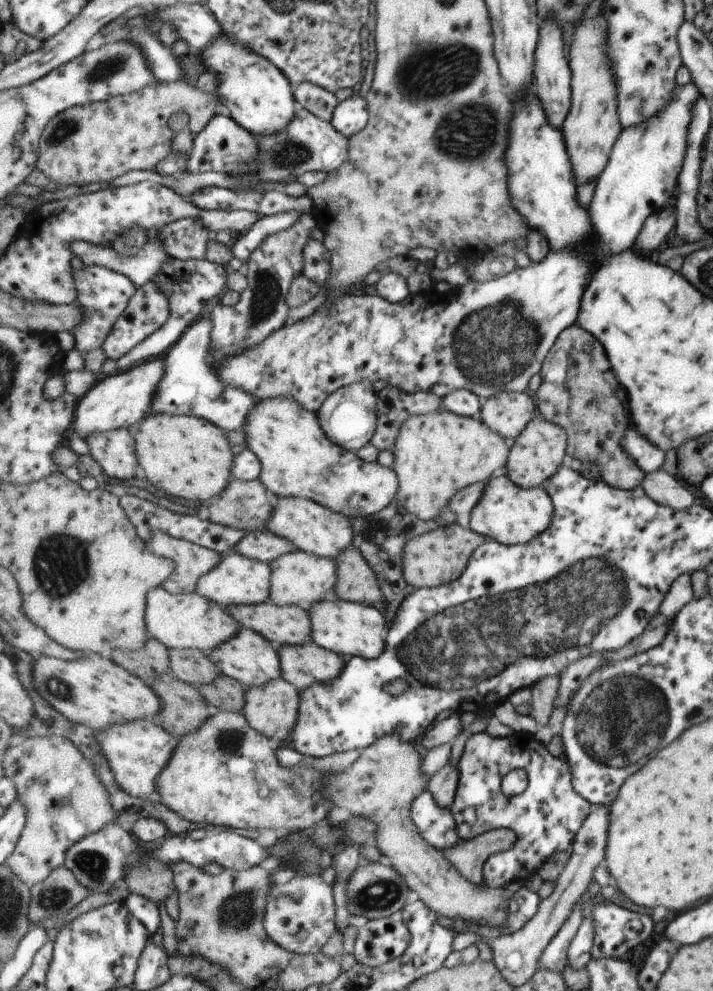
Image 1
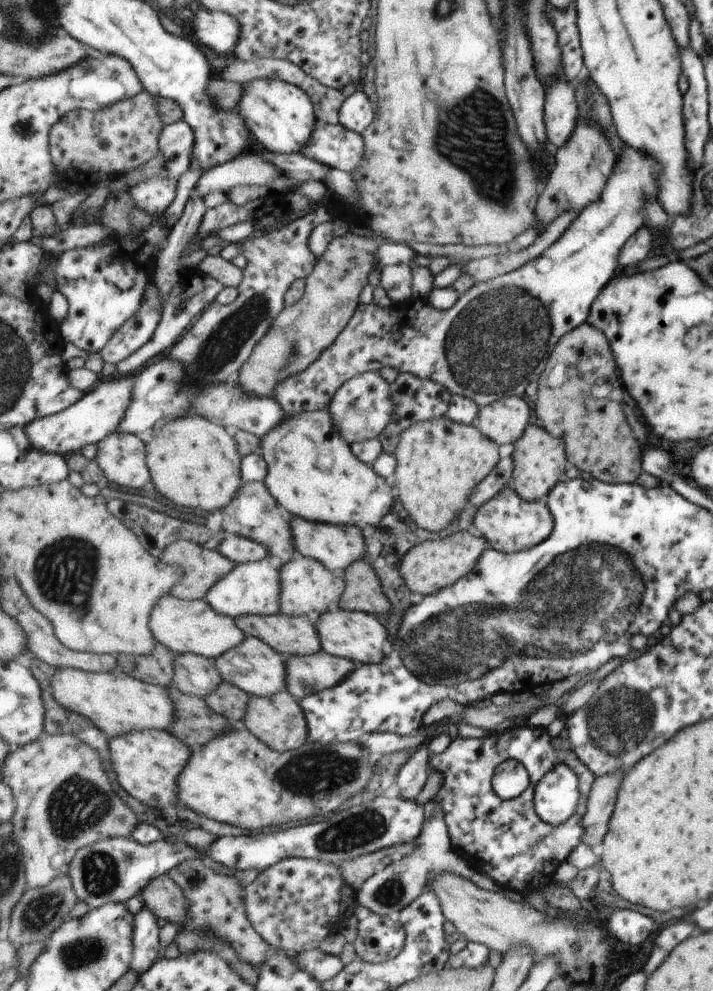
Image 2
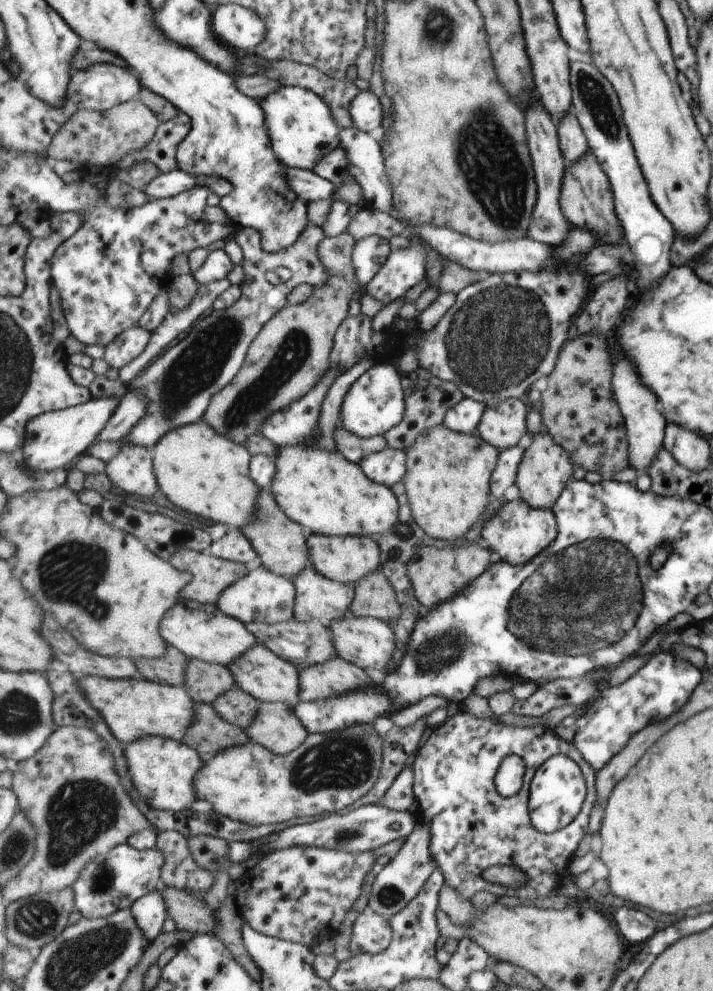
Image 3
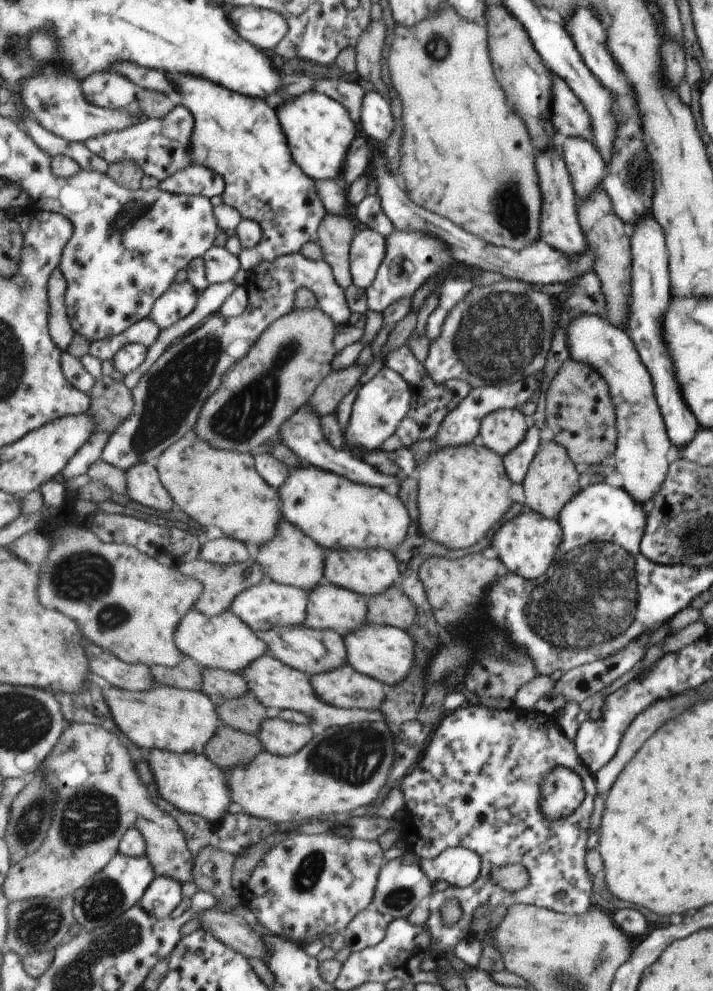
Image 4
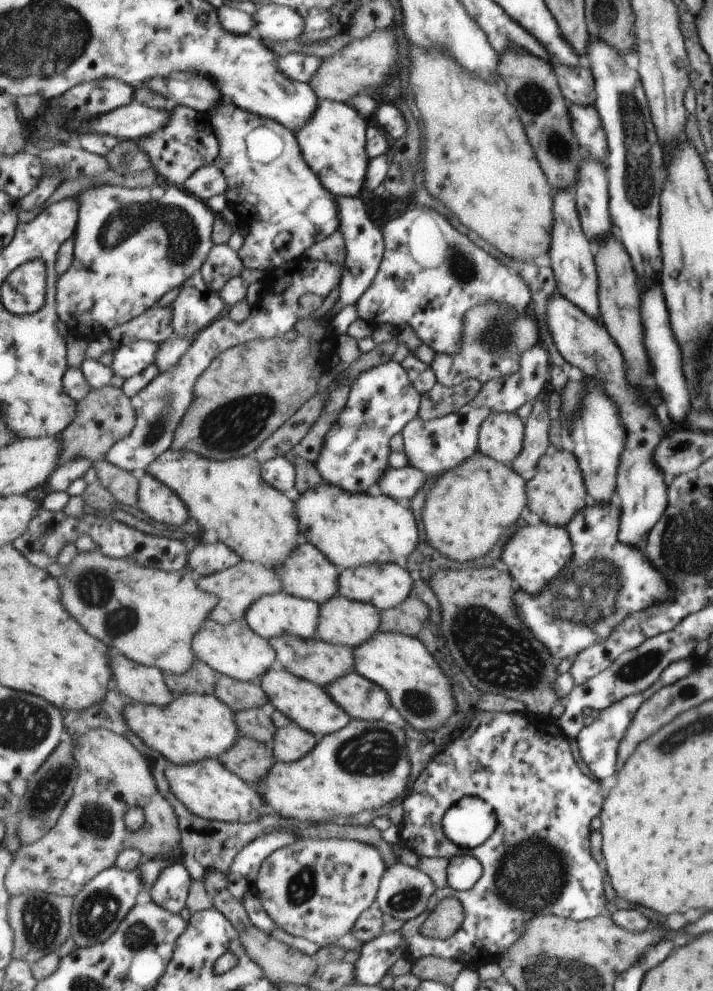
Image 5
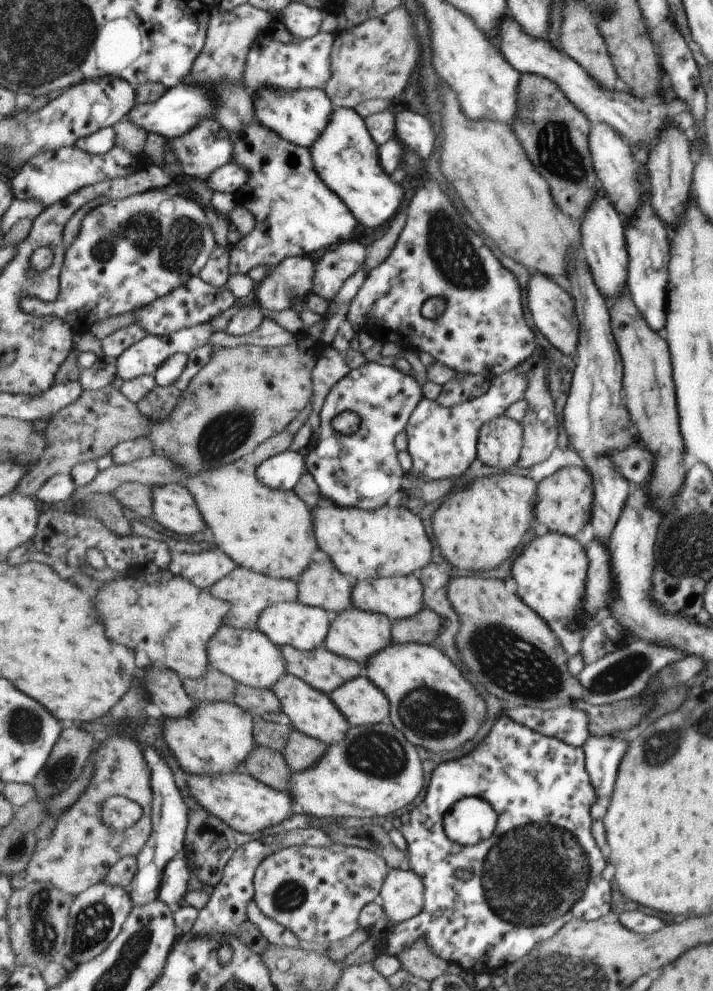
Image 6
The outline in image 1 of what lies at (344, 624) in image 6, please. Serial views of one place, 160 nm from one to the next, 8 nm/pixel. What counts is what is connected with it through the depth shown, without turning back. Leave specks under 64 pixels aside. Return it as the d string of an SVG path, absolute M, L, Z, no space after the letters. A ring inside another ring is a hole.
M299 550L279 557L270 565L272 568L271 602L279 606L299 605L309 609L316 602L334 597L334 588L338 584L338 566L334 559Z

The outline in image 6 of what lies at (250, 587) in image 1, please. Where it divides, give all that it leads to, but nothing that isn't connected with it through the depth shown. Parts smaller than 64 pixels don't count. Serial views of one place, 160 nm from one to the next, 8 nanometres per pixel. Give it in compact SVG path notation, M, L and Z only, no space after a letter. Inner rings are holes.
M300 600L282 602L269 606L259 617L256 628L262 630L279 648L294 646L310 651L323 646L326 641L333 615L326 609L303 604Z

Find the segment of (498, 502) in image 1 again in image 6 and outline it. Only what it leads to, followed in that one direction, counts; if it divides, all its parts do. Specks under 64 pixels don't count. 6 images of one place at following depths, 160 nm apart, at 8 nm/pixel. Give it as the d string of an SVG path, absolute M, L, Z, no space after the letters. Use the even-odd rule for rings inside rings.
M551 531L533 539L522 548L512 566L517 594L550 623L551 628L561 639L567 656L581 652L582 632L585 630L586 622L580 612L580 602L585 593L587 572L589 560L586 558L585 547L569 535Z

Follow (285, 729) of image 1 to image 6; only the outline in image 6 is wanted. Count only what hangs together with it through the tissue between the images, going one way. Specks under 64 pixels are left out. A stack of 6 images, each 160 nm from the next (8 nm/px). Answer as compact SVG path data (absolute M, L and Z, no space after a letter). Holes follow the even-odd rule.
M293 727L283 752L293 774L315 766L328 751L328 744Z

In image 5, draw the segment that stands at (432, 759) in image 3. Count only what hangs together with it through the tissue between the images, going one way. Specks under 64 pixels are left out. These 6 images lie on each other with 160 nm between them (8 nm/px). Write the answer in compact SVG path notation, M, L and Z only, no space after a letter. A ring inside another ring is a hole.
M479 711L471 722L463 721L465 728L455 734L446 749L433 757L412 784L407 798L402 802L404 814L399 824L399 840L404 846L426 857L447 857L451 860L457 855L473 855L484 866L483 876L471 890L456 891L449 886L437 889L432 894L428 910L400 928L413 960L424 957L453 958L466 968L476 969L487 963L499 964L500 959L523 938L535 914L559 916L575 922L601 914L605 904L604 878L589 854L589 822L601 812L605 789L601 790L601 782L597 784L579 772L569 752L569 744L561 736L559 725L551 722L541 726L527 720L523 713ZM463 797L482 797L494 808L498 818L495 832L474 849L457 846L444 829L443 817ZM449 897L458 898L465 907L463 926L457 934L447 939L426 938L421 926L433 914L438 902Z

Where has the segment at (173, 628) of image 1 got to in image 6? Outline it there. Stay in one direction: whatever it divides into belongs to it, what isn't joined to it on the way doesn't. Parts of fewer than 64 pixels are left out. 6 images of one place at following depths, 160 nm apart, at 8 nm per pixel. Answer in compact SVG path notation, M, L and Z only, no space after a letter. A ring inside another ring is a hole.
M227 624L221 625L209 642L208 659L211 666L234 678L238 683L260 689L271 689L288 672L282 649L257 628L238 629Z

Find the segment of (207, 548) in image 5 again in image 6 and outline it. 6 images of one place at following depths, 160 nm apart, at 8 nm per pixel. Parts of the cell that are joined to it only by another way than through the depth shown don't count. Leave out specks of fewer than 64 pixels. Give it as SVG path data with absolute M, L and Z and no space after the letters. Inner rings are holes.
M214 544L211 549L200 553L173 552L169 570L191 579L202 589L209 589L233 573L238 565L224 550Z

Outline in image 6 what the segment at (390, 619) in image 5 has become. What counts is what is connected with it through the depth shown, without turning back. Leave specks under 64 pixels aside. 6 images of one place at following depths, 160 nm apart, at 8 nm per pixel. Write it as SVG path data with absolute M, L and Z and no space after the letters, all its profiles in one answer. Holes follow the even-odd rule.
M427 606L409 619L393 622L394 643L425 643L431 645L441 630L441 617Z

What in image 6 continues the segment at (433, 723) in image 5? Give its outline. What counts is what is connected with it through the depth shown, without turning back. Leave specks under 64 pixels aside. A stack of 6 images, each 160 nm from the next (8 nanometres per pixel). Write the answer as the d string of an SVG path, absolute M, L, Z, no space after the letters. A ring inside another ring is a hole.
M394 643L365 666L369 677L390 699L391 722L415 746L433 752L457 750L471 740L485 716L485 704L460 667L438 647L425 643Z

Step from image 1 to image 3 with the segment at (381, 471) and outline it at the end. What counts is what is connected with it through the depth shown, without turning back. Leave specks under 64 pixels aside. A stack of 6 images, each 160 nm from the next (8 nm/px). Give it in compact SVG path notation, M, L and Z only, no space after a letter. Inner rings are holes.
M360 362L353 369L343 372L330 386L329 392L323 401L319 415L318 426L320 433L312 440L312 443L301 443L280 447L278 457L275 458L277 472L272 484L272 494L277 499L282 509L295 522L298 522L305 532L322 535L359 535L374 537L386 533L399 526L399 500L391 492L391 487L379 484L371 479L360 464L353 463L340 450L336 443L338 424L341 422L342 406L353 383L361 378L373 365L374 362Z

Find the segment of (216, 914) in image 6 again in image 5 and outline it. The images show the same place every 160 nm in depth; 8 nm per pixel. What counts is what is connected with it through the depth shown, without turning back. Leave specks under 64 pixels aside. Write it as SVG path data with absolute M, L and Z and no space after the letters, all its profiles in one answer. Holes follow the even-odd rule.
M283 830L283 832L270 833L261 836L247 844L233 860L231 869L227 873L229 878L229 892L237 898L244 900L247 895L255 893L255 882L259 878L259 870L263 862L278 849L285 848L289 844L295 844L301 840L295 832Z

